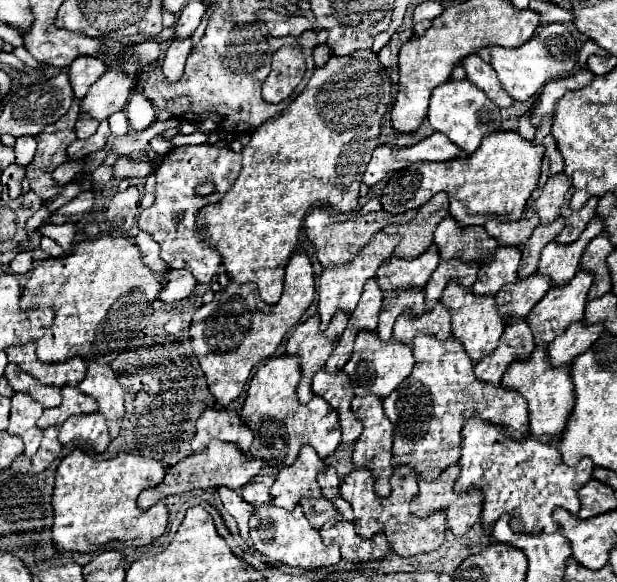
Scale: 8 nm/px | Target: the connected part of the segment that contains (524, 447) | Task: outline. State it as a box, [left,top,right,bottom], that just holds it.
[456,417,594,535]

